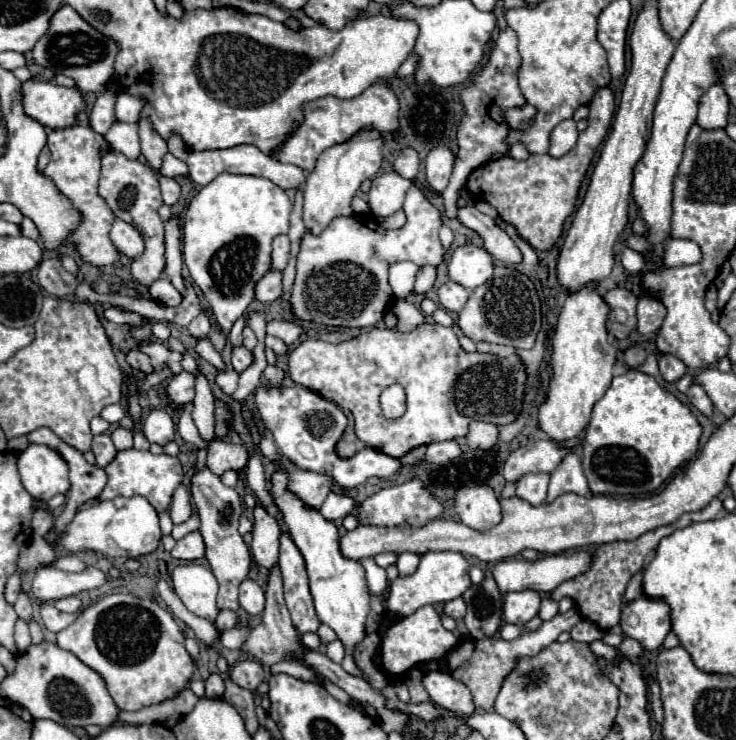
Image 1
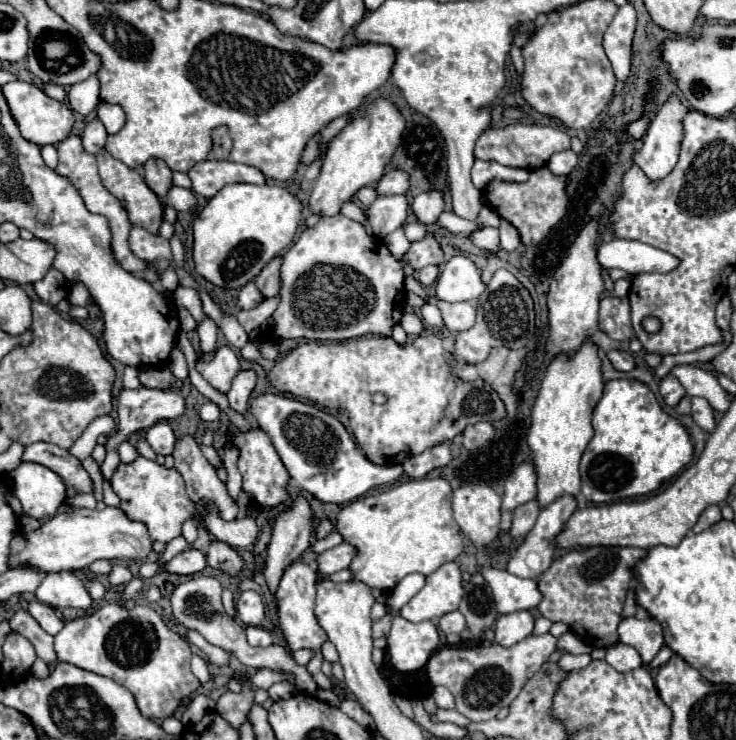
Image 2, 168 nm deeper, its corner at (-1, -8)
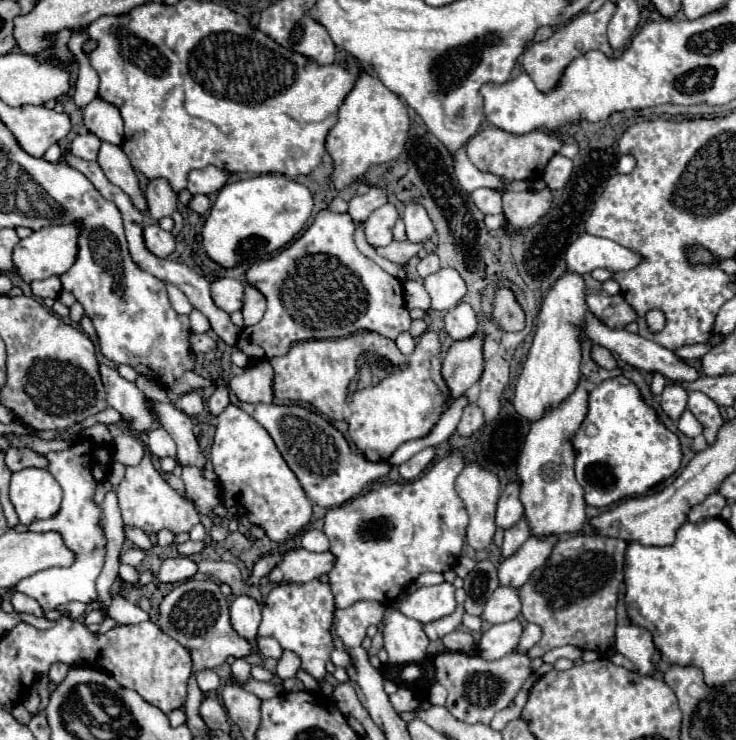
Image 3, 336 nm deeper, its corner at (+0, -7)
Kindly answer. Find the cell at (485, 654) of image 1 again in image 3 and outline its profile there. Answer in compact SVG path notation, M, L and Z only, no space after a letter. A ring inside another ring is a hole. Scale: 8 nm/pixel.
M513 650L509 656L499 660L485 660L477 654L463 654L463 652L441 652L433 660L435 666L435 680L443 684L449 692L447 696L447 710L461 722L469 724L489 724L495 712L507 708L515 694L521 690L523 682L533 674L531 658L527 652Z

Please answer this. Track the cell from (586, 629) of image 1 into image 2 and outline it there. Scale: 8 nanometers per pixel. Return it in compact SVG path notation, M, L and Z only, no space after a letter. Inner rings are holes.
M566 631L564 635L560 635L558 637L558 647L556 647L558 651L566 651L566 653L570 653L570 655L580 655L580 653L590 653L592 649L586 645L586 643L582 643L578 637L574 637L574 633L570 633L570 631Z

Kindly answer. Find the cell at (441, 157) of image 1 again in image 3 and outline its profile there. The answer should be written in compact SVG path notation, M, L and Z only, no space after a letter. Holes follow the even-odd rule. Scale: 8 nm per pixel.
M411 202L405 208L403 214L403 222L407 226L407 240L409 242L427 242L433 234L433 220L429 220L429 214L425 212L425 208L421 208L419 202Z

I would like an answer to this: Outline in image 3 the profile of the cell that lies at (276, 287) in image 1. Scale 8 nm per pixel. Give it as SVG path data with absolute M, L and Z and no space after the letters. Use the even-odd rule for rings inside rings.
M219 278L211 284L211 294L213 294L215 304L231 314L235 310L241 310L245 286L243 282L233 280L233 278Z

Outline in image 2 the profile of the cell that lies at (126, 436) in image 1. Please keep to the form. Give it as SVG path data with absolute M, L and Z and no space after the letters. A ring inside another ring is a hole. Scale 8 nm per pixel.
M124 441L124 443L120 443L120 447L118 447L118 455L120 455L120 461L122 461L122 463L132 463L140 453L136 451L136 447L134 447L132 443Z

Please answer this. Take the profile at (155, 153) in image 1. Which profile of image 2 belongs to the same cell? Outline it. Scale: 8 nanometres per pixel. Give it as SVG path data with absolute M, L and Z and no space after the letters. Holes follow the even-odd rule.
M150 159L146 165L144 165L144 179L146 179L146 185L158 195L158 199L162 201L162 205L166 203L166 195L172 187L172 171L168 169L168 165L164 161L158 161L158 159Z

